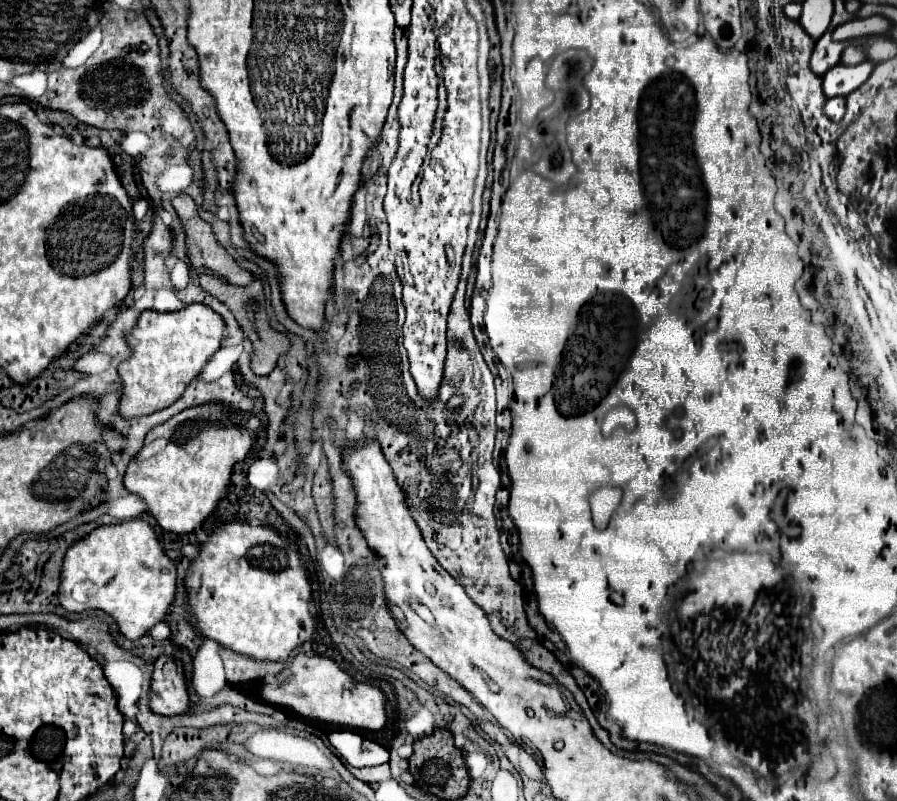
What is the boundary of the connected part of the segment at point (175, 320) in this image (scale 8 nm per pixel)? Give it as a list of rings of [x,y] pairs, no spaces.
[[[204,304],[188,306],[178,312],[154,312],[154,310],[142,312],[136,330],[128,334],[128,344],[132,346],[134,354],[130,360],[122,362],[118,368],[122,382],[124,382],[124,394],[120,398],[122,418],[148,416],[148,414],[154,414],[154,412],[174,404],[186,392],[190,382],[198,378],[198,374],[202,372],[206,362],[214,356],[214,352],[218,352],[222,348],[224,330],[226,330],[224,318]]]

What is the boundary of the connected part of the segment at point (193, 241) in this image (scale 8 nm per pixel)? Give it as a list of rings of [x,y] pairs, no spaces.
[[[180,194],[176,198],[172,198],[172,204],[184,224],[184,230],[186,230],[186,244],[188,244],[188,256],[192,260],[192,266],[194,266],[194,272],[198,274],[208,274],[208,276],[214,276],[214,278],[220,278],[228,284],[234,284],[234,286],[248,286],[252,280],[254,280],[254,274],[240,268],[238,262],[226,252],[226,248],[222,244],[218,244],[216,236],[214,236],[214,230],[212,230],[212,224],[208,224],[206,220],[202,220],[198,216],[198,210],[196,210],[196,202],[188,196],[188,194]]]

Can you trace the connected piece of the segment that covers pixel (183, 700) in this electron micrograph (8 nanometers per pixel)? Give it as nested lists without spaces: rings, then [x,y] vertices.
[[[160,656],[154,662],[150,708],[162,716],[186,714],[190,710],[190,694],[180,660]]]

